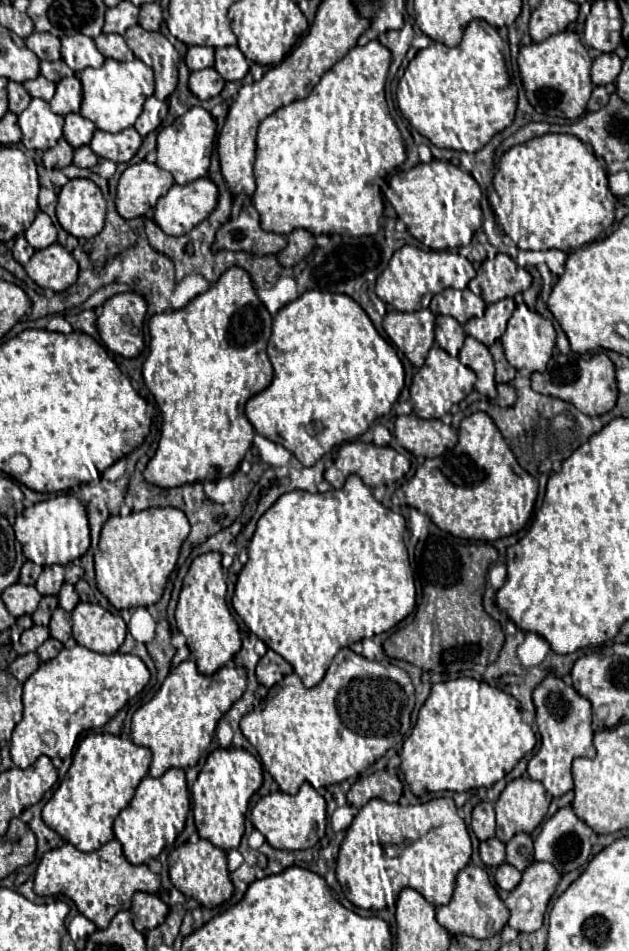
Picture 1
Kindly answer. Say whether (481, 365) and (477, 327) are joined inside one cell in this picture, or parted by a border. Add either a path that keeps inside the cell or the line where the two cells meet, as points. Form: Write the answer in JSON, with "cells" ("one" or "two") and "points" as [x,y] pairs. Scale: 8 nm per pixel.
{"cells":"two","points":[[466,336],[472,336],[473,338],[475,338],[475,340],[479,340],[479,342],[482,342],[483,344],[485,344],[485,346],[489,347]]}

